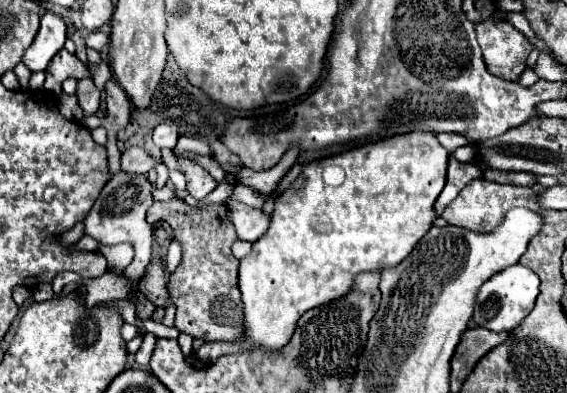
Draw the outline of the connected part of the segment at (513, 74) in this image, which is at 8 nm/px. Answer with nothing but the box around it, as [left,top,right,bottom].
[475,19,533,81]

